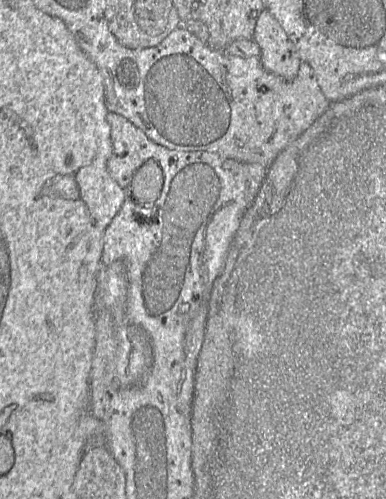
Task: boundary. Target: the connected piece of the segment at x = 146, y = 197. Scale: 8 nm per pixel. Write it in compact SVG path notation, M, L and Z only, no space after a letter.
M154 162L144 164L132 181L133 193L142 204L154 203L161 194L164 183L162 169Z

